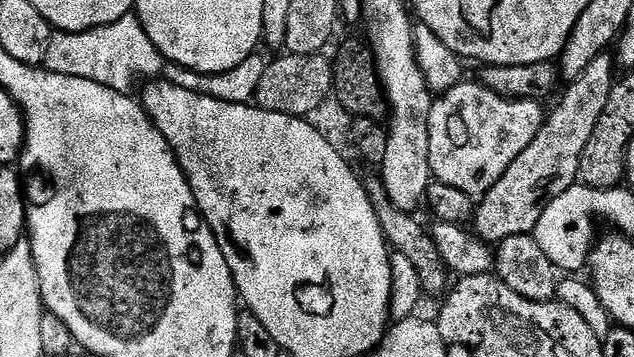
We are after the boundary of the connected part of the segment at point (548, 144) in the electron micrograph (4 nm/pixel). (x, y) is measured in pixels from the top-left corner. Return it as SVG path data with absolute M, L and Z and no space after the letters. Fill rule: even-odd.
M604 54L593 58L585 70L576 80L570 81L566 85L567 89L563 92L563 97L559 100L559 105L555 109L546 113L543 125L539 127L539 133L513 158L513 162L497 182L484 196L478 197L477 203L473 208L473 231L480 240L488 242L498 242L509 236L526 236L534 233L537 222L541 222L541 214L545 206L557 194L569 190L579 180L579 167L581 166L581 154L585 154L585 145L589 138L593 136L593 130L597 124L597 118L605 110L605 102L609 102L611 88L617 79L617 64L614 59L610 60L610 55Z

